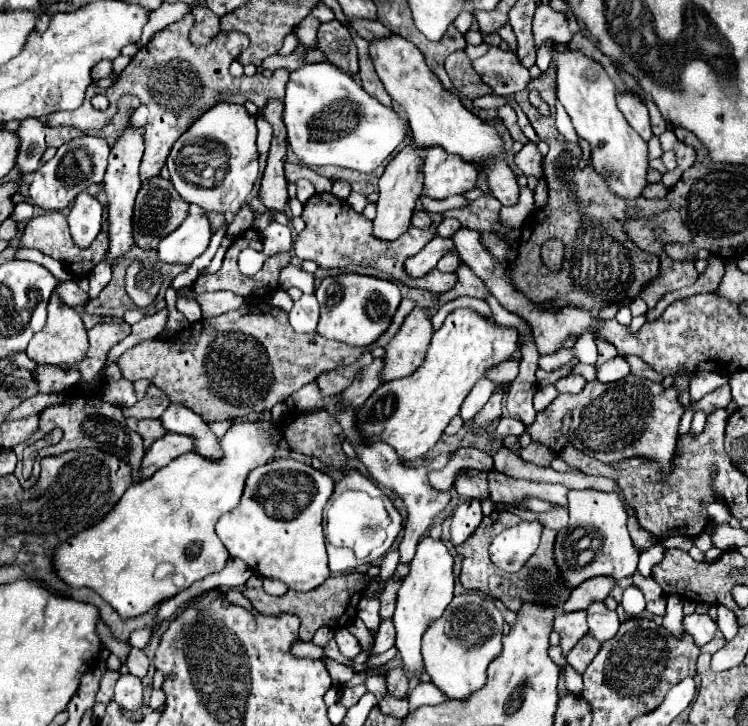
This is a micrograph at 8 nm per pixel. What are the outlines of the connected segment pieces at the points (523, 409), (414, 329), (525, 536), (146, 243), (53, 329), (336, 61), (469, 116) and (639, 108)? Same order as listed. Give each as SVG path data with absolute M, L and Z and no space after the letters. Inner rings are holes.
M486 295L484 299L488 305L490 305L490 311L492 311L492 317L496 319L496 323L502 323L502 325L514 325L522 336L523 344L521 346L522 363L520 363L520 375L512 381L510 385L510 391L508 391L508 411L512 417L518 417L524 425L532 423L534 417L536 417L536 411L534 411L534 405L532 405L532 399L534 399L534 393L538 391L538 383L536 383L536 369L538 369L538 359L540 354L538 353L534 337L532 335L532 329L530 325L518 315L506 311L494 295Z
M414 307L412 313L404 319L400 331L386 345L386 357L384 357L386 365L382 379L392 381L416 371L426 357L432 333L434 329L428 309Z
M522 519L516 527L510 527L502 531L502 535L494 537L490 545L490 559L508 573L518 571L536 551L542 529L540 521Z
M156 177L150 183L142 183L142 189L136 197L136 209L134 209L136 245L142 249L154 249L168 233L178 229L186 217L188 217L188 203L174 191L170 181Z
M52 295L50 299L50 305L48 305L48 321L44 325L42 331L38 331L30 343L28 343L28 349L26 349L28 357L36 363L36 365L56 365L56 367L72 367L76 363L80 363L84 359L84 355L88 353L88 333L86 333L86 327L80 319L80 315L58 301L56 295Z
M332 19L318 27L318 49L328 57L328 61L344 71L358 71L358 51L352 41L350 31Z
M398 35L372 39L368 51L386 91L408 113L408 121L414 131L412 135L416 145L418 147L440 145L448 153L456 153L464 157L466 161L482 159L490 167L488 185L492 195L502 205L516 205L518 203L516 175L502 161L502 139L496 135L496 129L490 123L478 119L474 113L470 113L454 93L446 91L438 83L436 75L428 69L422 51L414 43L408 43L406 39L400 39Z
M618 95L618 109L624 113L624 117L630 123L630 127L644 141L650 141L654 137L652 127L650 127L650 119L648 119L648 109L644 107L644 103L640 103L632 95Z

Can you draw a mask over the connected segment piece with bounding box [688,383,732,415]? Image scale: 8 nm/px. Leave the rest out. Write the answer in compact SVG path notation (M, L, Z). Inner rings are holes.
M726 383L726 385L718 387L716 391L712 391L712 393L704 395L698 403L692 403L688 409L692 409L694 413L696 413L696 411L702 411L702 413L710 415L714 409L726 407L730 401L732 401L732 395L730 395L730 385Z

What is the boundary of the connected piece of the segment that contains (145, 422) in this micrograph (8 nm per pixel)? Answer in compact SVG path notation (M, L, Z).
M128 417L126 419L128 427L136 433L142 435L144 439L144 449L148 449L154 441L158 441L160 437L166 435L166 429L162 427L160 419L134 419L134 417Z

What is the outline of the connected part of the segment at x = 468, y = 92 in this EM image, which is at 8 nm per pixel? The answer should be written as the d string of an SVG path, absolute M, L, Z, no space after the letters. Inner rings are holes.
M454 51L446 59L446 71L456 91L460 91L464 97L476 99L480 95L492 95L492 89L484 85L480 75L476 75L476 71L472 71L472 61L468 59L466 51Z

